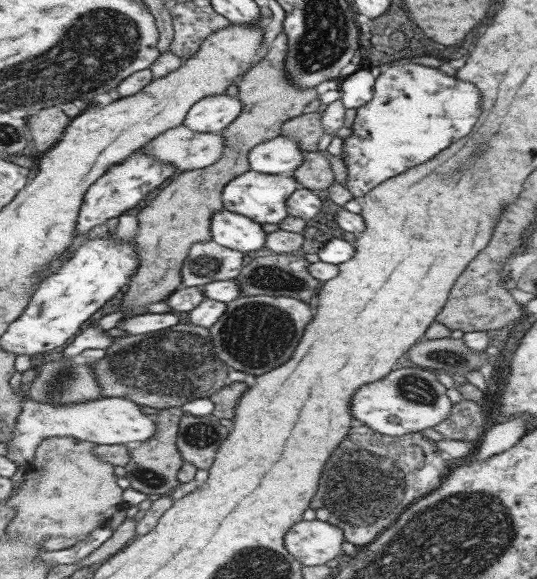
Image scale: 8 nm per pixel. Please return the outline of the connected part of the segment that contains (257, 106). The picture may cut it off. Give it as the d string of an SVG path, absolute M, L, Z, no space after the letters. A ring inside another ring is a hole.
M283 32L273 40L267 56L237 83L243 110L235 122L221 132L226 140L221 158L212 166L180 172L171 182L162 185L156 196L140 209L136 245L142 256L142 265L123 297L121 309L127 308L129 312L117 323L117 328L125 319L148 313L149 304L167 300L170 294L177 291L183 283L182 268L192 246L212 240L213 217L225 209L222 200L224 188L251 171L250 152L260 144L281 136L284 124L303 115L305 106L317 100L317 88L299 88L288 77L287 53L288 37Z

